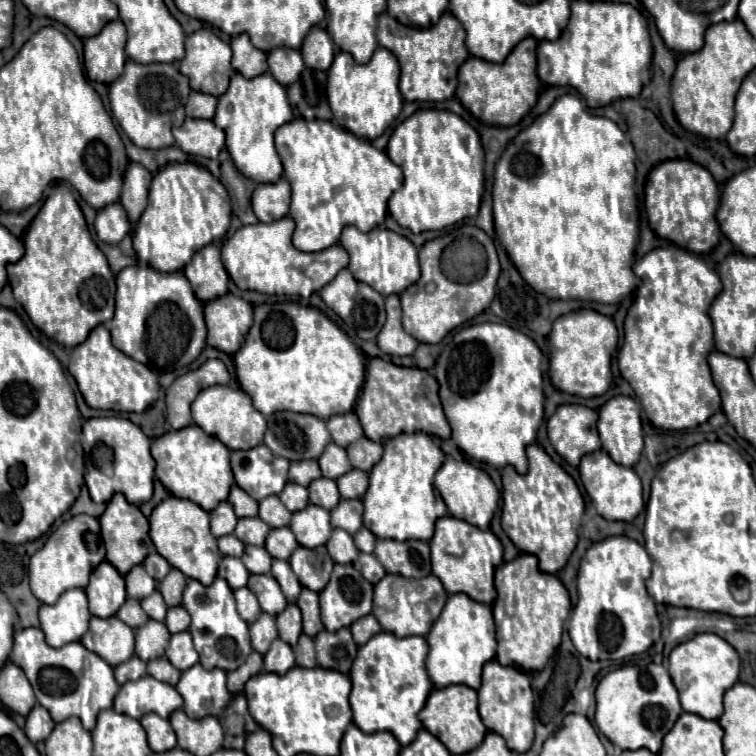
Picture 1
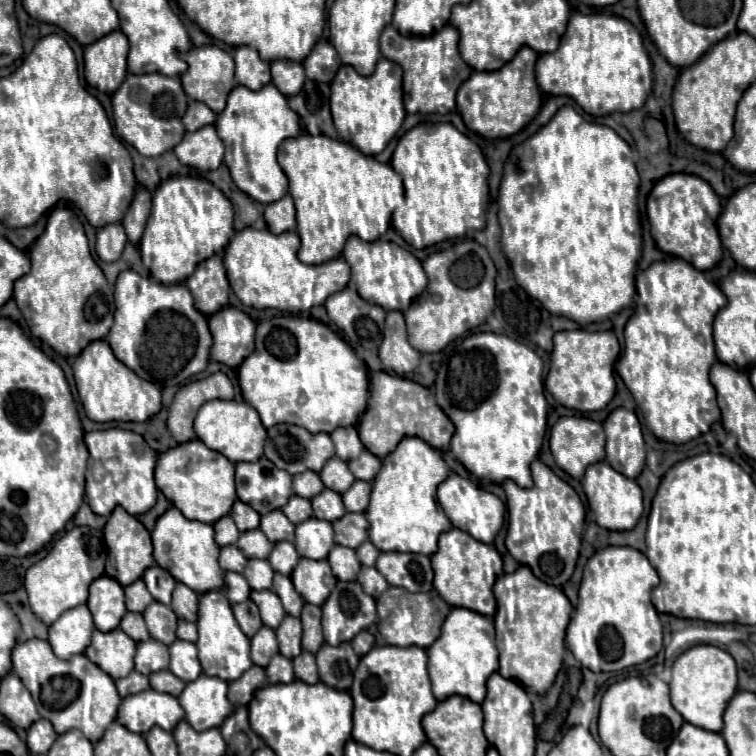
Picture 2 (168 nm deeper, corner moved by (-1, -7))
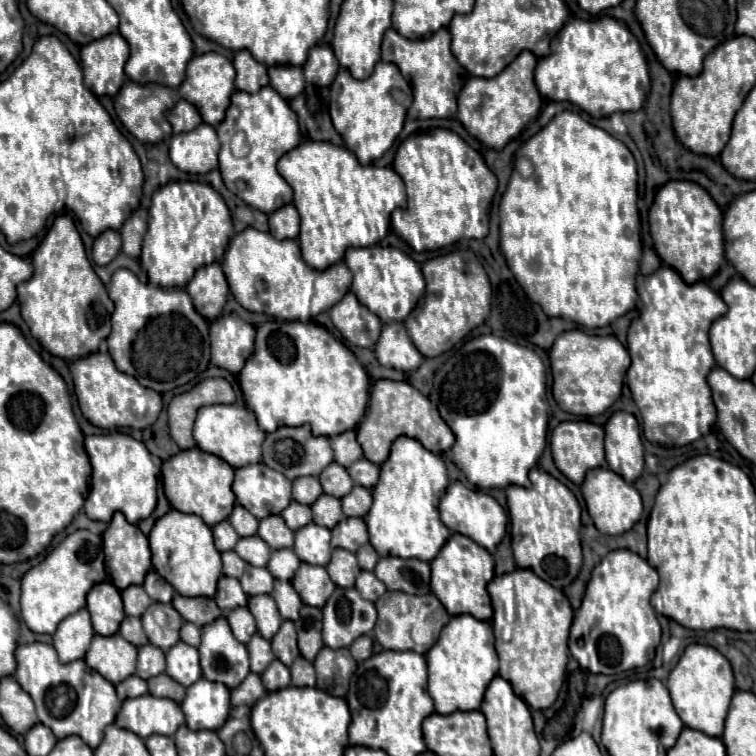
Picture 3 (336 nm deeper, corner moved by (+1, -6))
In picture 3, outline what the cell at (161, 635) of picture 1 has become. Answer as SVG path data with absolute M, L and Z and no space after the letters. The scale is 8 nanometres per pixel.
M151 643L139 647L137 675L141 679L149 679L149 677L155 677L163 671L165 671L165 653L159 647L151 645Z

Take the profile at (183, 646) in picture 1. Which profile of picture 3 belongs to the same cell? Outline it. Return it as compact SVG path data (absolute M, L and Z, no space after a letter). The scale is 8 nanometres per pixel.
M179 641L175 647L171 647L165 653L167 659L167 669L165 673L171 675L177 683L189 687L201 677L201 667L199 667L199 653L195 647Z

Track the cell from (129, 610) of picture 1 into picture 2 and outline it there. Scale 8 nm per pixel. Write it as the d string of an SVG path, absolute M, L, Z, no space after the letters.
M127 612L119 624L119 628L135 642L145 642L149 640L149 632L147 632L147 626L145 626L145 620L141 614L135 614L135 612Z

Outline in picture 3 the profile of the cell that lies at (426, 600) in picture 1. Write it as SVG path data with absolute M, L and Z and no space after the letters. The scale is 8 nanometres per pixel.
M387 591L377 603L377 625L375 625L375 639L383 645L383 649L393 651L417 651L427 653L435 639L439 637L439 631L449 621L449 613L445 607L435 599L433 593L427 595L407 595L401 591Z

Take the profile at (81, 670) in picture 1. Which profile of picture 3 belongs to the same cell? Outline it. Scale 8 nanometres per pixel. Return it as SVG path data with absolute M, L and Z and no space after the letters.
M47 643L17 645L15 659L15 679L31 695L31 699L35 699L39 721L51 727L57 739L63 739L67 735L79 735L91 749L95 749L103 741L103 729L115 721L115 715L121 707L115 687L95 669L87 667L83 659L61 663L53 645Z

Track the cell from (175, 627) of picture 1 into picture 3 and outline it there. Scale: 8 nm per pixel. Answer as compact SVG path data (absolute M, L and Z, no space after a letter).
M183 623L183 627L181 627L181 641L185 641L187 645L197 647L199 641L201 641L199 637L201 637L201 629L199 629L197 625L193 625L193 623Z

